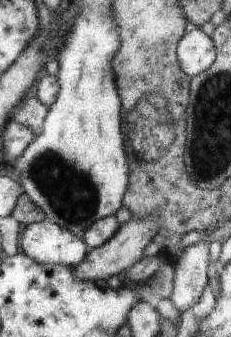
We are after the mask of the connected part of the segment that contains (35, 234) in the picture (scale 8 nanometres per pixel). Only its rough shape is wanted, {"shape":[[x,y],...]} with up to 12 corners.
{"shape":[[46,220],[20,238],[39,264],[74,269],[87,256],[85,242]]}

